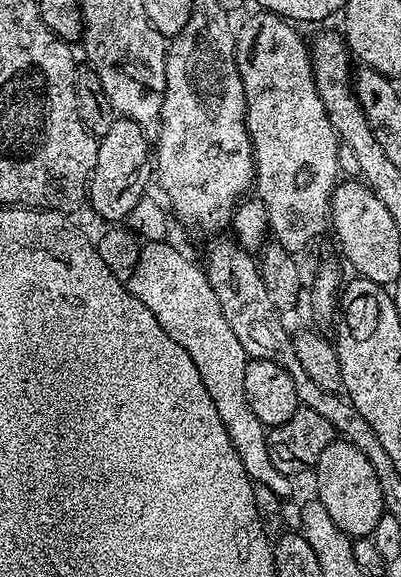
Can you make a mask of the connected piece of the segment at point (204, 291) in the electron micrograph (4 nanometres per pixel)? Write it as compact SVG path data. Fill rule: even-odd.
M170 240L149 241L142 246L140 257L125 282L127 290L142 301L151 299L147 301L147 306L165 331L165 335L169 335L173 343L189 351L189 359L193 359L197 366L197 375L201 375L201 383L205 383L205 391L209 391L209 399L213 399L213 407L217 407L217 415L221 415L221 423L225 423L225 431L229 433L229 439L252 482L261 487L269 487L269 491L273 491L273 495L280 499L287 499L291 493L292 478L286 477L281 471L277 471L277 467L273 467L273 459L269 459L267 429L261 419L253 415L253 407L249 407L249 399L245 395L245 367L249 360L245 347L241 347L237 335L233 335L229 323L225 323L225 315L221 315L221 303L217 303L217 295L213 295L213 287L209 287L206 273L196 262L194 265L181 250L174 249L171 244Z

